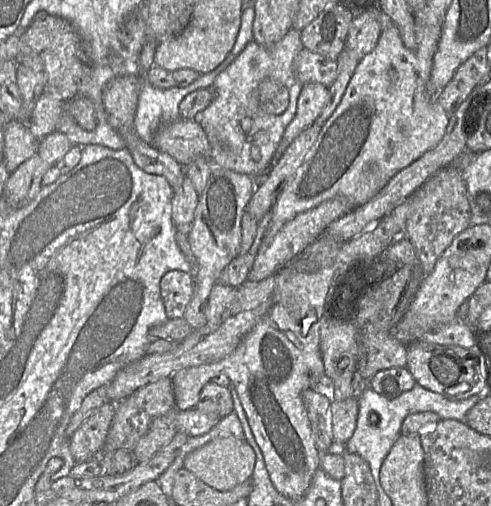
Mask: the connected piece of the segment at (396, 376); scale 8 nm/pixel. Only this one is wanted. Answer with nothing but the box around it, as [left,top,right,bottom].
[365,367,416,399]

